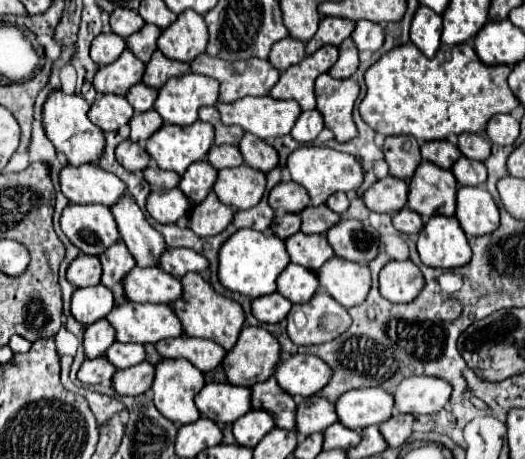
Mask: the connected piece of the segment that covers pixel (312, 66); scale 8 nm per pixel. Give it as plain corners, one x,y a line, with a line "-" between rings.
335,46
319,48
313,56
307,56
301,64
287,68
281,74
281,80
271,90
271,96
277,100
297,100
303,110
315,110
315,94
313,84
319,74
329,72
329,68
337,62
339,54

